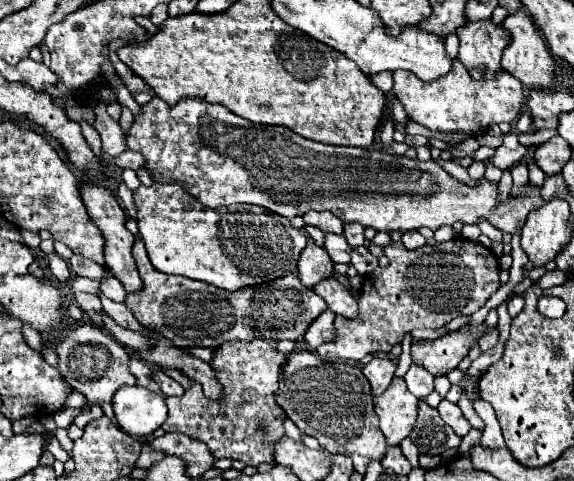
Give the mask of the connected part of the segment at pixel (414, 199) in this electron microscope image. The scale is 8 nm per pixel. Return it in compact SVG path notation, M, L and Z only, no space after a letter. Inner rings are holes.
M153 96L153 100L141 106L141 116L135 118L127 136L127 148L141 152L147 160L147 168L153 178L159 182L179 182L189 194L199 198L205 206L229 206L237 202L257 204L275 214L283 214L285 218L303 216L309 210L329 210L343 222L359 222L363 226L371 226L379 230L417 230L421 226L429 226L437 230L443 224L455 224L457 220L465 224L475 224L479 218L489 220L499 230L513 234L523 226L527 214L533 208L539 208L543 202L537 188L529 184L523 188L521 196L507 198L497 204L497 184L479 180L477 188L467 186L465 182L449 176L435 160L421 162L411 160L407 156L391 156L381 150L367 148L349 148L349 146L329 146L307 140L285 126L263 126L251 124L249 120L235 116L221 104L207 104L201 98L185 98L175 106L169 106L161 98Z

